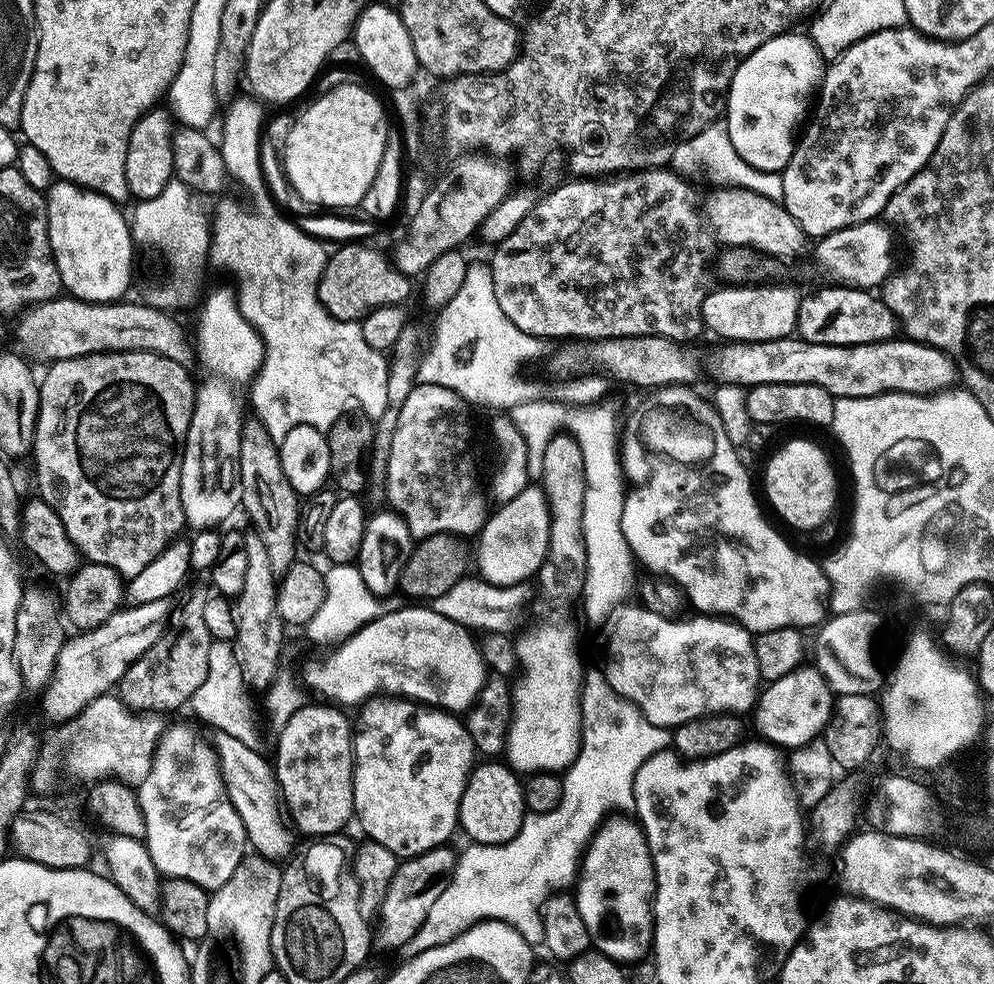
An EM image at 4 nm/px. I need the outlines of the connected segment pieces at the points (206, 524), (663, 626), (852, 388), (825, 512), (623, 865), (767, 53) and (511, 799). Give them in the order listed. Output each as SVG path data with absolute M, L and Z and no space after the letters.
M216 288L204 300L200 308L200 321L196 324L194 356L204 368L209 368L216 376L208 376L199 381L196 389L196 405L190 418L188 437L184 440L184 457L180 467L180 493L182 510L187 527L192 530L215 529L223 520L231 518L241 507L240 503L240 443L246 419L246 400L240 397L240 387L247 385L259 372L264 361L262 338L246 322L240 313L238 296L228 288Z
M636 602L615 608L606 621L608 641L604 644L602 676L607 687L629 700L651 724L669 730L700 716L751 713L762 691L753 633L734 620L711 614L692 614L689 620L684 619L659 616Z
M783 336L777 340L754 340L751 342L730 342L724 346L724 353L716 360L716 376L720 384L739 384L747 390L759 384L809 384L822 386L833 398L866 398L880 396L883 392L905 392L911 396L930 396L949 391L958 380L955 360L929 344L920 344L907 338L893 338L864 345L820 345L797 338Z
M792 440L768 460L764 468L767 507L777 512L792 528L808 532L828 520L836 508L836 472L828 456L812 440Z
M611 819L597 829L574 884L578 914L586 922L592 948L617 962L640 960L649 955L653 926L651 899L656 894L654 862L644 829L635 821L622 820L625 819Z
M789 30L770 38L758 50L754 50L736 68L726 93L726 127L731 145L738 151L744 162L758 170L781 173L787 166L796 143L796 135L805 119L804 111L809 111L817 95L820 81L824 79L826 61L814 46L811 35Z
M480 762L473 767L466 782L466 790L462 790L462 802L460 803L459 827L469 837L469 841L478 844L505 844L510 842L518 834L522 826L526 809L524 805L524 785L521 777L507 763L501 762Z

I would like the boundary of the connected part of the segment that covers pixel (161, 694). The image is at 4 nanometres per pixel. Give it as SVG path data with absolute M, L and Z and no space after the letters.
M200 588L194 589L181 604L173 607L162 638L158 638L158 642L154 642L142 658L135 660L120 680L118 695L129 708L169 714L183 704L185 707L191 701L194 690L206 682L213 639L212 632L206 626L205 607L204 592Z

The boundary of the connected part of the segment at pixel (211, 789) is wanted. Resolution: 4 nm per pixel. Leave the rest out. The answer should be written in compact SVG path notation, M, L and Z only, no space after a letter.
M169 727L160 738L150 774L146 774L135 793L146 822L143 841L161 877L189 880L205 890L215 890L230 882L230 874L234 874L246 858L244 848L249 847L248 835L246 826L242 826L242 818L238 818L238 810L234 810L228 797L215 751L205 739L195 736L190 728Z

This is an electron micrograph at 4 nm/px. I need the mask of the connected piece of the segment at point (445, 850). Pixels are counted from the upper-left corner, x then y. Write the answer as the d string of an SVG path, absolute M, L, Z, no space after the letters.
M441 846L399 861L379 910L380 930L378 928L374 934L374 944L377 949L403 949L410 942L410 938L418 934L419 928L423 926L427 915L430 914L430 908L451 881L457 857L457 849L452 849L452 846Z

